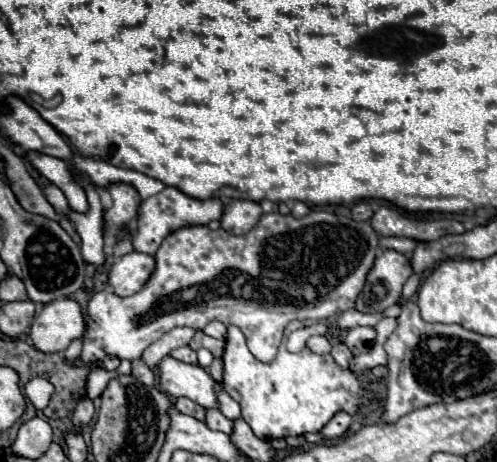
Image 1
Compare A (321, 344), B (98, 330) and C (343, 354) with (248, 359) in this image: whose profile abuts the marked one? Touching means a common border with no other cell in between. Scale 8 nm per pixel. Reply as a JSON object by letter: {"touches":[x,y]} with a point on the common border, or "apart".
{"A":{"touches":[316,352]},"B":{"touches":[250,350]},"C":{"touches":[336,363]}}

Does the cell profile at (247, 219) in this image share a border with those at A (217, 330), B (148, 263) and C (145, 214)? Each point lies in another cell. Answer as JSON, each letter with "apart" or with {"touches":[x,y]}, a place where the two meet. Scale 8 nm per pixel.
{"A":"apart","B":"apart","C":{"touches":[222,211]}}

